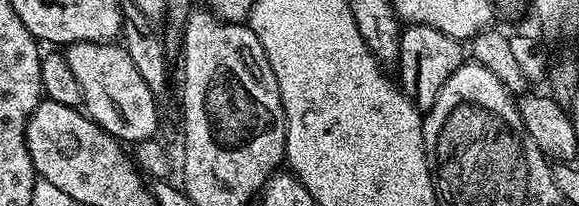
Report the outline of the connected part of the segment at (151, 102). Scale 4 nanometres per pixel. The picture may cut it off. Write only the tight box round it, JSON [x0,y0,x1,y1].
[63,43,160,142]

